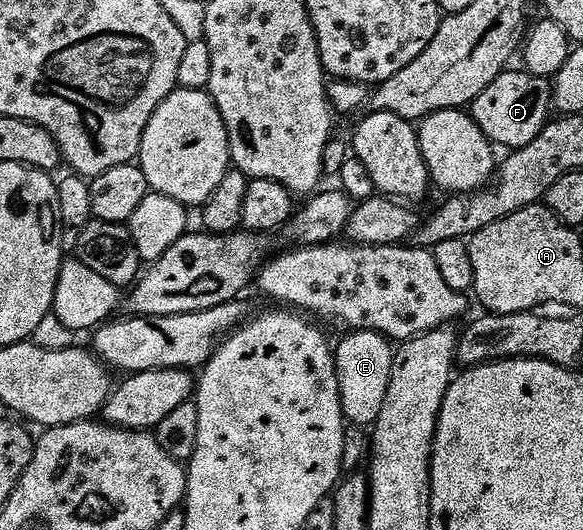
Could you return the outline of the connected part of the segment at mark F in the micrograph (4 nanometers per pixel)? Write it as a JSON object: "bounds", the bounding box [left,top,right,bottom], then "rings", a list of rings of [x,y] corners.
{"bounds":[470,69,554,149],"rings":[[[523,69],[512,70],[503,71],[493,83],[486,89],[482,89],[480,96],[470,105],[472,120],[476,122],[478,129],[482,129],[482,133],[487,137],[489,143],[497,148],[515,149],[530,145],[530,141],[534,141],[534,137],[538,137],[542,133],[542,129],[548,126],[550,122],[548,114],[553,114],[554,111],[552,106],[553,84],[549,80],[535,79]]]}

